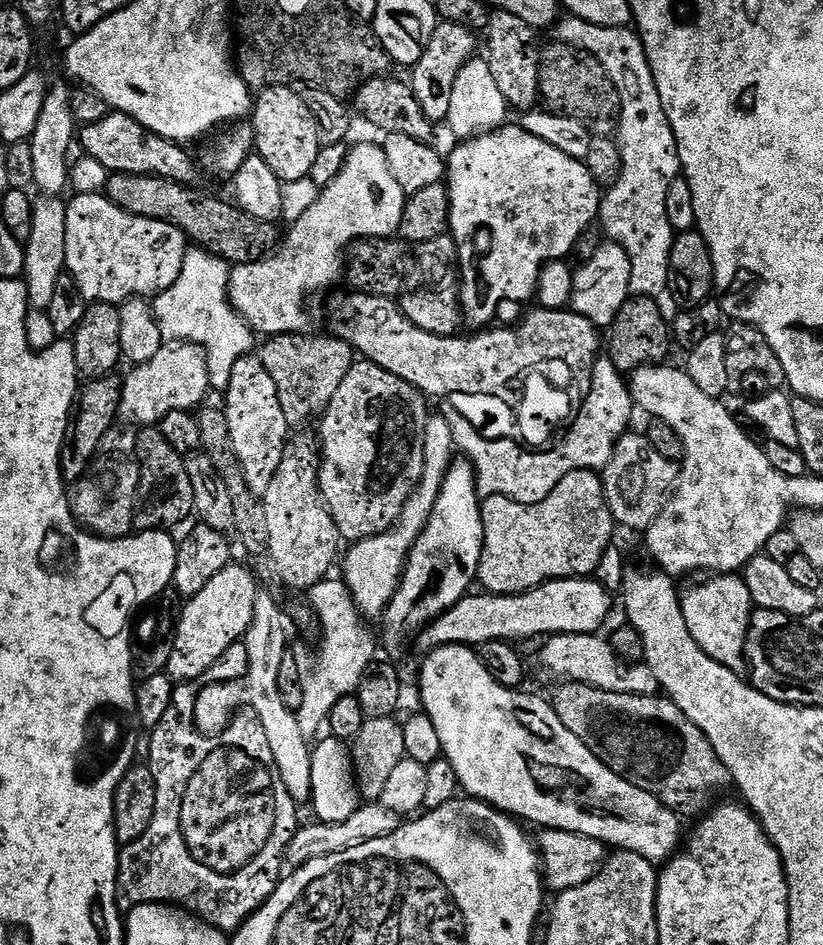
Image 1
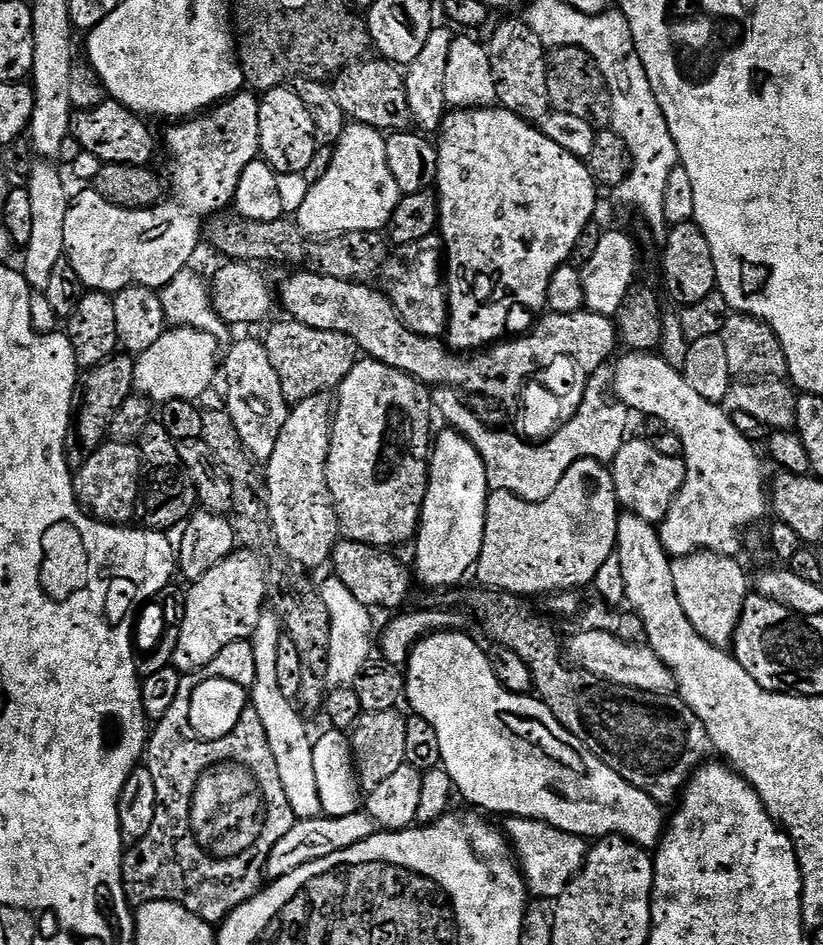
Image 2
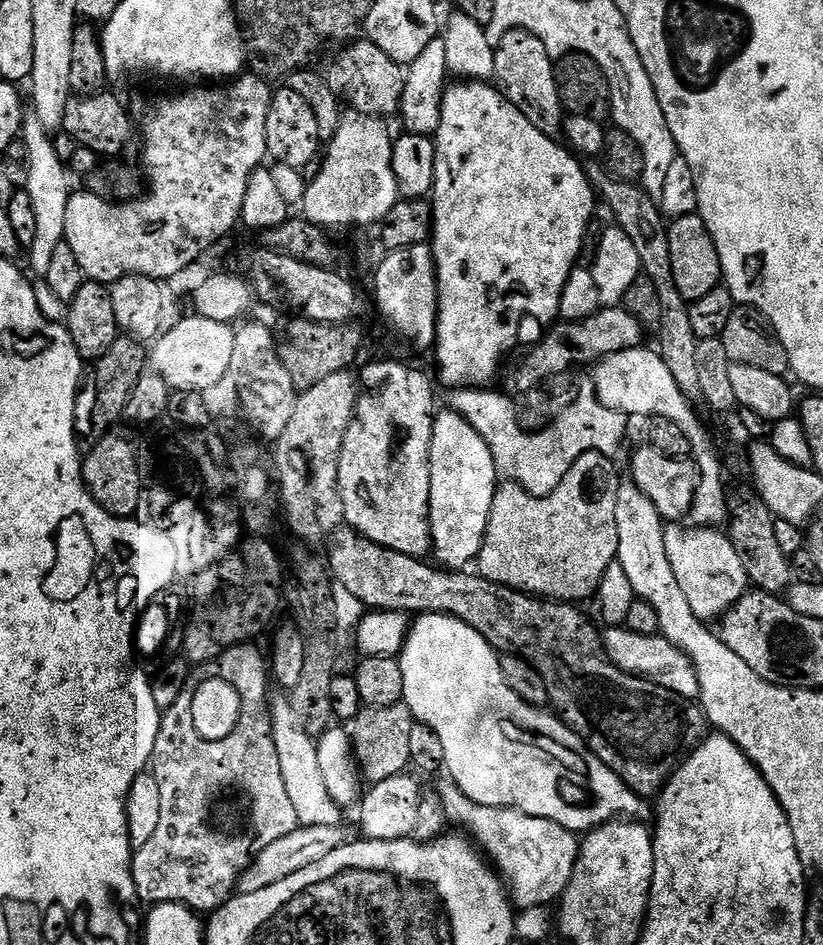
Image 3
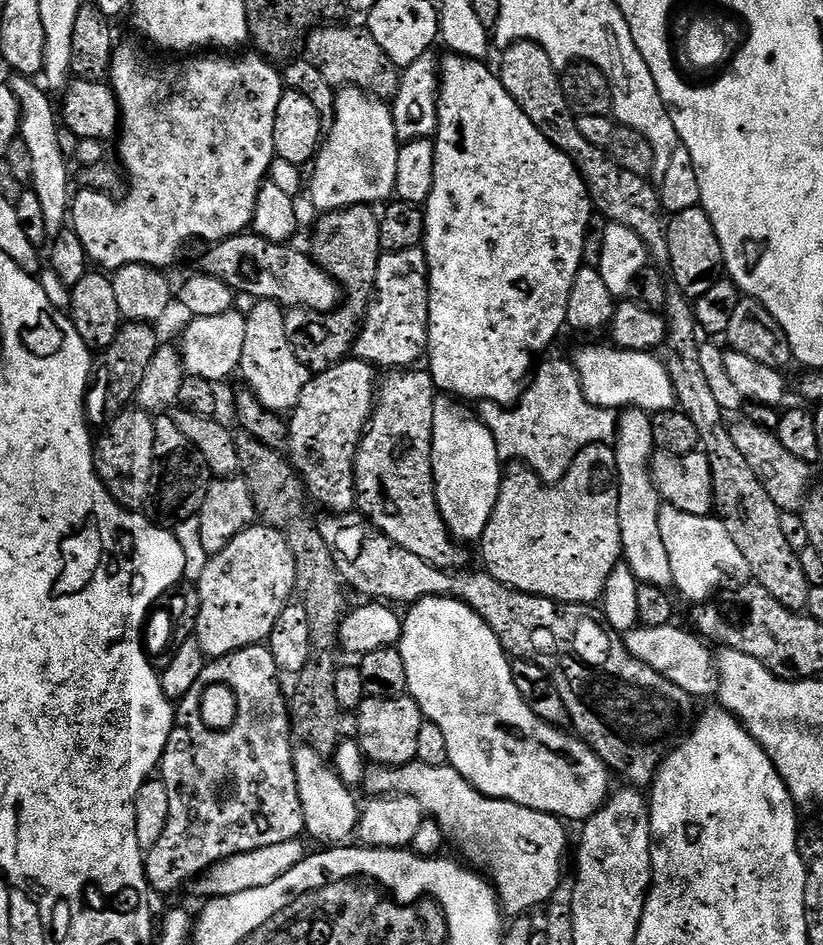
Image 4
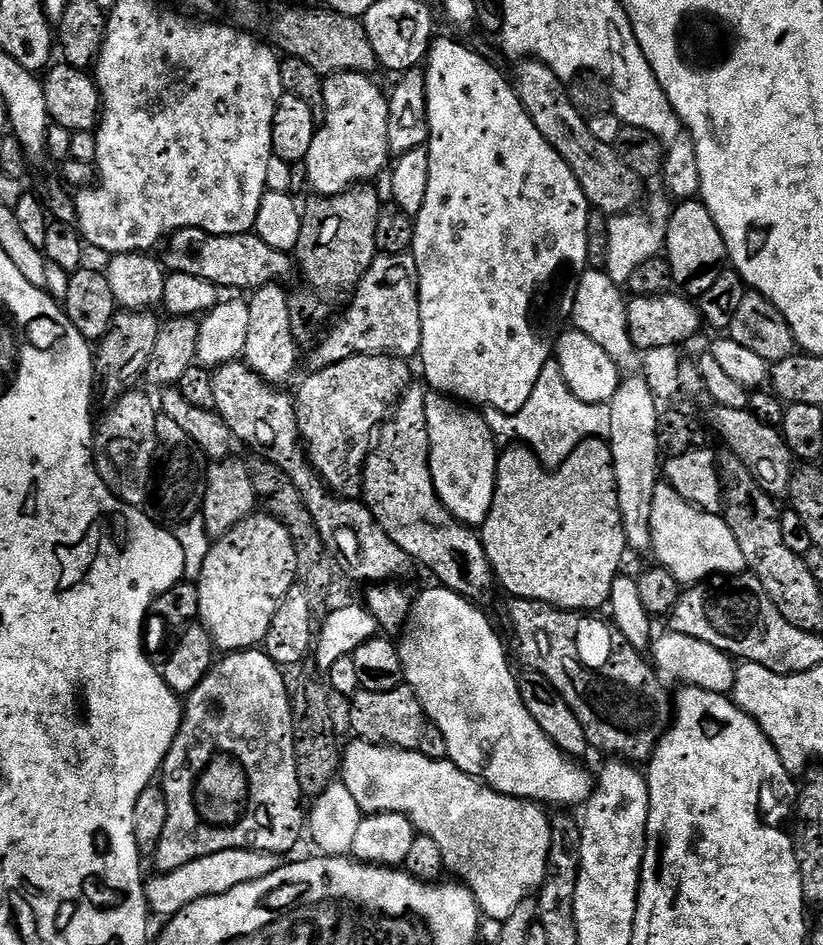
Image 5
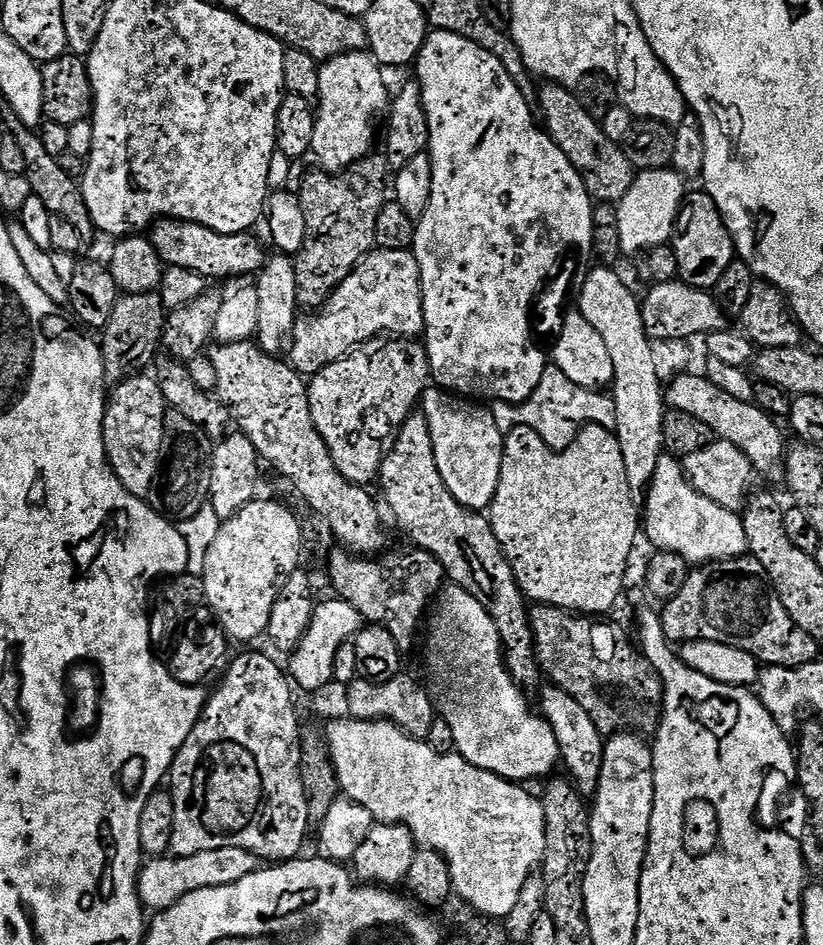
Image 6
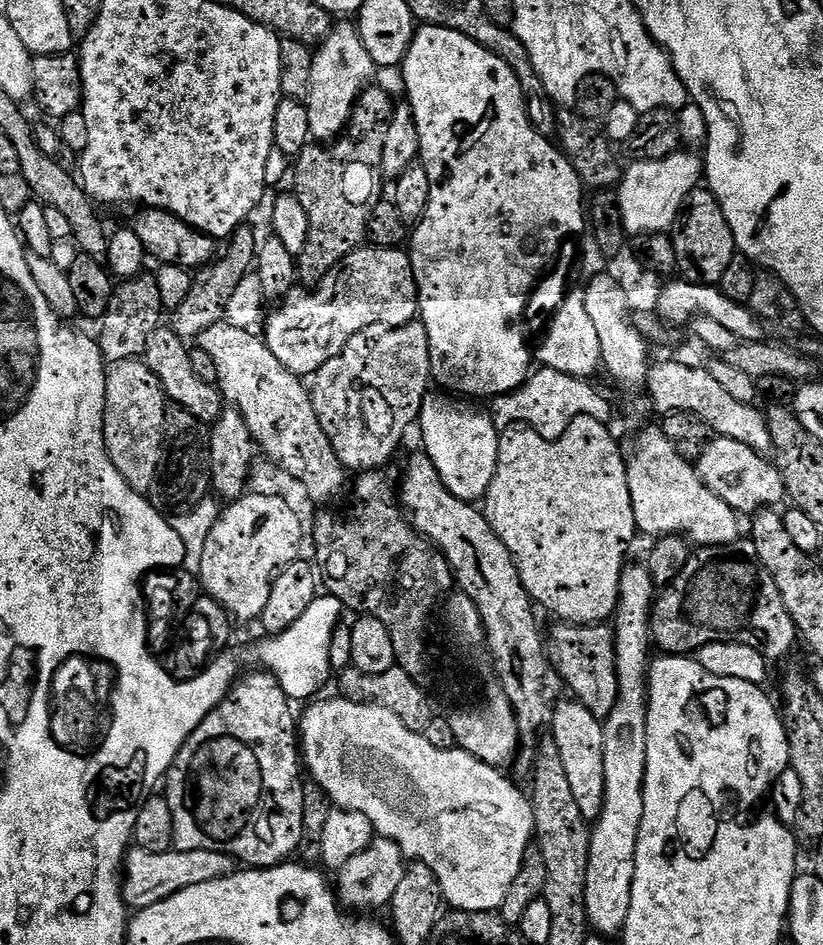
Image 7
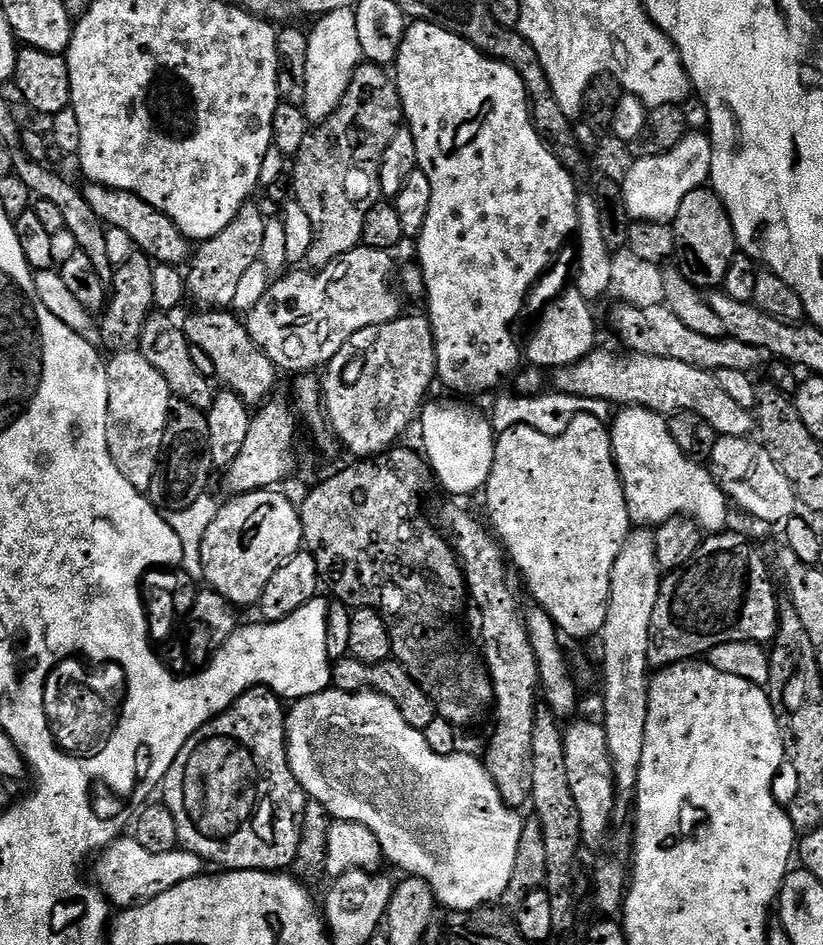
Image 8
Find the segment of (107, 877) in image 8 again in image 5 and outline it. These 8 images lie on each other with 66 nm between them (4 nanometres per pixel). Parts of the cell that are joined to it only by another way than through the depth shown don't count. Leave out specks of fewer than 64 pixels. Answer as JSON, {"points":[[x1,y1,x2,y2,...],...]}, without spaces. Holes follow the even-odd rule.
{"points":[[249,848,218,850,218,854,206,854,202,858,194,858,194,862,178,866,178,870,160,872,152,881,149,879,146,884,148,906,155,915,157,912,158,915,164,916,163,918,171,918,202,898,226,894,234,890,234,886,266,878,266,874,274,874,274,870,281,867,281,864,281,857,275,852,255,852]]}

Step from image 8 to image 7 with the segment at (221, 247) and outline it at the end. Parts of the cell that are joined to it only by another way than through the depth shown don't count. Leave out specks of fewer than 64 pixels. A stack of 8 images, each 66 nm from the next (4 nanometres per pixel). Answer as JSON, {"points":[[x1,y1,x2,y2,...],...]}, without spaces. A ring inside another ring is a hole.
{"points":[[248,226,237,228,230,240,230,243,233,243,226,256,197,271,193,277,190,293,182,305,173,311,174,320,170,322,170,327,186,342,191,341,190,338,197,339,202,331,221,323,226,318,225,308,229,305,231,295,237,290,241,278,247,275,247,269,251,267,252,261,255,259,258,242]]}

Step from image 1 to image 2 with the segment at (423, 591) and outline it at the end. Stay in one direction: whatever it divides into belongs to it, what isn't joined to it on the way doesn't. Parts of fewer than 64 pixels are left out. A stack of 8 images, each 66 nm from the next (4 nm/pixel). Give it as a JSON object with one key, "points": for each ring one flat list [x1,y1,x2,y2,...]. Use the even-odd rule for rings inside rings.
{"points":[[444,430,430,449,428,491,420,511,420,526,414,537,414,576,428,588,452,588,476,567,484,541,484,519,490,489,488,471,473,446,461,432]]}

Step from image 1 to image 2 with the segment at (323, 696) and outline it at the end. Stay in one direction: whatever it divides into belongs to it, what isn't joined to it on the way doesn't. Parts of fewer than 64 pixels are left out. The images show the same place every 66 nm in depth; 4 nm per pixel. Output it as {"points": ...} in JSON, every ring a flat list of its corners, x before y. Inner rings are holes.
{"points":[[329,576,323,583,321,582,319,589,320,597,326,602,331,622,330,654,328,655,324,675,326,675,328,686,331,689,353,687,357,678,371,661,372,648,374,652,374,638,372,636,374,630,373,613,371,609,358,602,354,598,354,594,348,590,346,584,335,576]]}

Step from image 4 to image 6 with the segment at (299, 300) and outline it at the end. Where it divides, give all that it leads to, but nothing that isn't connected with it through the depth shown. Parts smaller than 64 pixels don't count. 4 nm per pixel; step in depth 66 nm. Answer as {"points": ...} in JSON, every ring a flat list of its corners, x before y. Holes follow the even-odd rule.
{"points":[[162,219,150,230,150,240,160,262,168,268,186,269,205,278,236,278,259,273,266,259,253,233,220,235,216,231,188,221]]}

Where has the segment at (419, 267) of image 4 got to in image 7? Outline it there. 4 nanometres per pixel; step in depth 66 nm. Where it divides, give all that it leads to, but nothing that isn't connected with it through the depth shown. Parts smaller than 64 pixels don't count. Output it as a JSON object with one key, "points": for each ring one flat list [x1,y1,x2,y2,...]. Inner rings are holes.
{"points":[[361,246,345,257,343,263,317,284,314,290,297,286,279,301,277,308,280,309,273,316,271,313,263,325,262,339,274,354,274,358,282,362,282,366,286,366,295,376,311,377,323,364,330,362,330,358,342,354,346,342,350,342,354,334,375,324,396,328,406,326,417,319,418,297,412,257,403,247]]}

